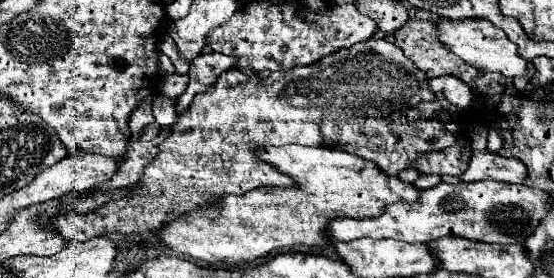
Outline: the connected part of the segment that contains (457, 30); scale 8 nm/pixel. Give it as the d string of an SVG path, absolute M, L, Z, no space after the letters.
M440 19L438 29L440 29L440 41L444 45L448 45L452 53L462 57L466 63L470 63L476 69L496 71L508 79L528 75L528 71L530 71L528 61L518 53L518 47L506 37L506 33L502 29L492 25L490 21L484 21L484 19L462 19L462 21Z

